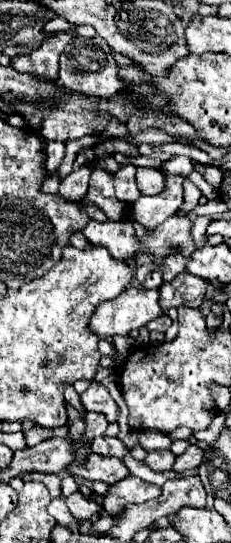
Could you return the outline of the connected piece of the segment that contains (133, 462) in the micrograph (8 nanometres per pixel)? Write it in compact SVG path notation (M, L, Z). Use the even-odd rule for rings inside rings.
M130 453L125 456L124 463L126 467L130 469L132 475L136 475L136 477L148 481L148 483L154 483L154 485L158 485L158 487L162 487L166 479L178 479L178 477L180 477L180 474L174 473L174 471L172 471L172 473L156 473L156 471L152 471L144 461L134 459Z

